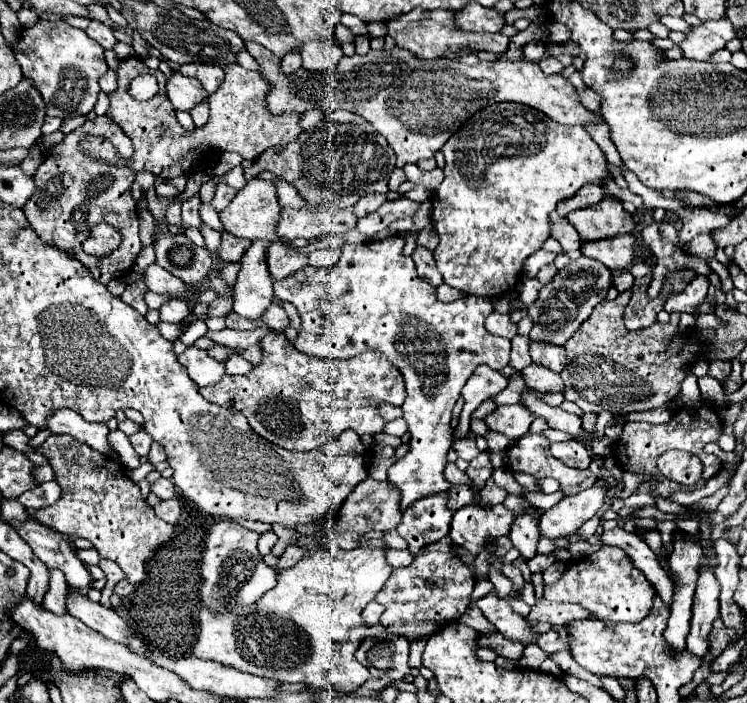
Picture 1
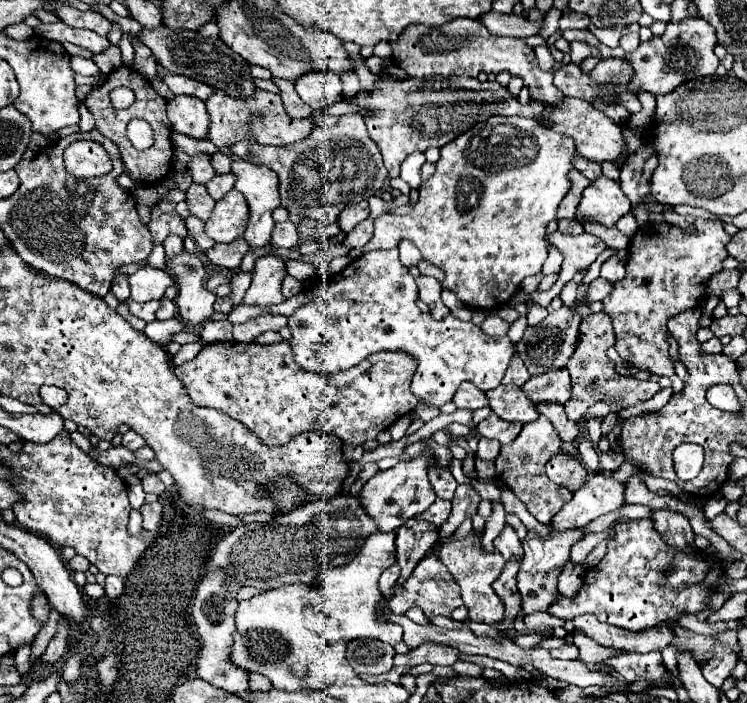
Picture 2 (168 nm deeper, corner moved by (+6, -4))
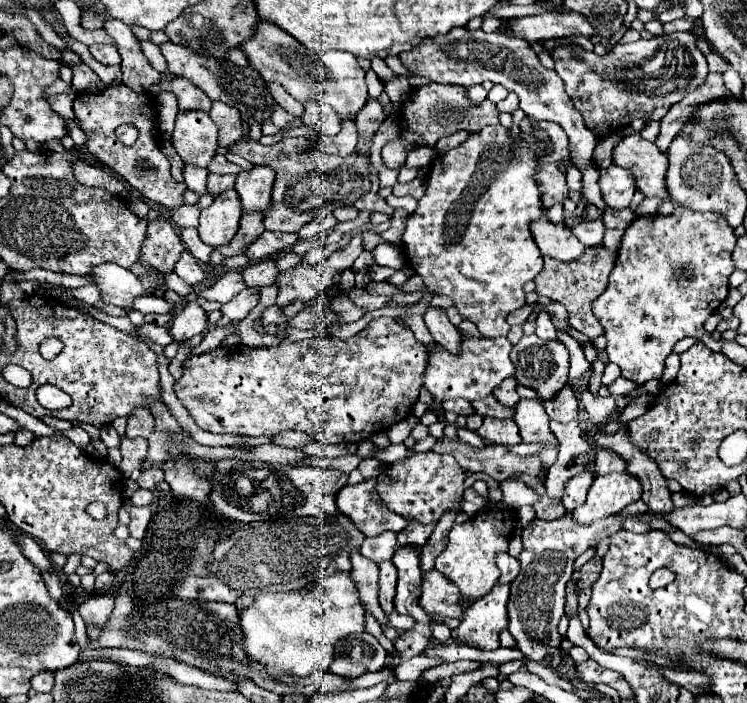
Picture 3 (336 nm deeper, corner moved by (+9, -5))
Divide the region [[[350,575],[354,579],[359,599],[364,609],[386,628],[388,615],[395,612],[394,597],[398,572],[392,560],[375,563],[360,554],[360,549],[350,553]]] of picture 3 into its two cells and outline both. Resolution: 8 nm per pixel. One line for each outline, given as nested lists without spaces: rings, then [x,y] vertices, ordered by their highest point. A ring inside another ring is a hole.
[[[360,549],[352,550],[349,560],[352,564],[350,575],[357,585],[359,599],[363,608],[373,617],[376,617],[382,629],[386,628],[388,615],[383,612],[378,602],[378,563],[365,558],[360,554]]]
[[[392,560],[378,563],[379,593],[378,602],[385,614],[395,612],[394,597],[398,582],[398,572]]]

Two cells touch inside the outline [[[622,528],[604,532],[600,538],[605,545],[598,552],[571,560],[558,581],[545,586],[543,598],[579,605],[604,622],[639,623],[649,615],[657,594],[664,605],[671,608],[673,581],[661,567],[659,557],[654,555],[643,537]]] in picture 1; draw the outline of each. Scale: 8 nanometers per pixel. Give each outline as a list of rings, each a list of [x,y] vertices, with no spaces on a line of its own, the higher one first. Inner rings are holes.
[[[616,527],[606,531],[600,537],[610,546],[615,546],[626,552],[635,567],[644,573],[645,577],[654,585],[660,600],[664,605],[671,608],[673,602],[673,581],[668,577],[664,568],[661,567],[659,557],[654,555],[643,537],[632,532],[624,531],[623,527]]]
[[[605,544],[589,557],[571,560],[565,570],[558,581],[545,586],[543,598],[579,605],[604,622],[639,623],[652,610],[657,590],[623,549]]]

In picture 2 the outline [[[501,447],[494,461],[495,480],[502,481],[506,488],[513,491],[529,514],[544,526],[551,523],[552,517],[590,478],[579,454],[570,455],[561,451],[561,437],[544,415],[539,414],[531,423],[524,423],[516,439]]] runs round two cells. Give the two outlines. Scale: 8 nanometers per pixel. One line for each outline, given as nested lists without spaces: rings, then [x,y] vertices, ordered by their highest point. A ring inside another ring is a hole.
[[[539,414],[539,417],[531,423],[523,424],[522,431],[512,443],[501,447],[500,454],[494,461],[495,480],[502,481],[506,488],[513,491],[513,495],[524,503],[529,514],[537,519],[537,522],[548,526],[552,517],[574,496],[573,491],[557,486],[557,483],[550,481],[546,475],[547,461],[550,460],[551,455],[561,451],[561,437],[558,431],[554,429],[547,417]]]
[[[558,451],[558,453],[551,455],[545,468],[550,481],[557,483],[557,486],[566,487],[566,489],[576,492],[590,478],[584,466],[584,461],[579,454],[570,455],[570,453]]]

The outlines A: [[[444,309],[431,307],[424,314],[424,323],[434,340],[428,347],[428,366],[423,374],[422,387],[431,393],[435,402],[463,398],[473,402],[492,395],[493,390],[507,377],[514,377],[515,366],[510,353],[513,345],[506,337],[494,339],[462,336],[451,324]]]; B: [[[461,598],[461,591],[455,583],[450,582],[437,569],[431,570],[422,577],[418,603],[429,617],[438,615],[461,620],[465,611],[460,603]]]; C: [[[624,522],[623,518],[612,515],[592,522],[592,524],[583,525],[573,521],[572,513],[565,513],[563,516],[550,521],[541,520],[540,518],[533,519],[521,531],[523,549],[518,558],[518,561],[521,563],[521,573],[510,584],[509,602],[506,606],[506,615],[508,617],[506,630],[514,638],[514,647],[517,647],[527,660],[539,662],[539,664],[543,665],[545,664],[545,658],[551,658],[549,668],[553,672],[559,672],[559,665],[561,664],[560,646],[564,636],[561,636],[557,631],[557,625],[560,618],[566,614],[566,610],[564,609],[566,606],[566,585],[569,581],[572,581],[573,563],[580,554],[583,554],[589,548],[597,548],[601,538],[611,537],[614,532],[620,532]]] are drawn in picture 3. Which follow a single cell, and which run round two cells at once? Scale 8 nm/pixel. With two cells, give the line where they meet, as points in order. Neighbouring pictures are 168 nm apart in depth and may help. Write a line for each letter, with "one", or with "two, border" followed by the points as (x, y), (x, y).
A: two, border (463, 336), (461, 338), (460, 351), (456, 354), (435, 344)
B: one
C: one

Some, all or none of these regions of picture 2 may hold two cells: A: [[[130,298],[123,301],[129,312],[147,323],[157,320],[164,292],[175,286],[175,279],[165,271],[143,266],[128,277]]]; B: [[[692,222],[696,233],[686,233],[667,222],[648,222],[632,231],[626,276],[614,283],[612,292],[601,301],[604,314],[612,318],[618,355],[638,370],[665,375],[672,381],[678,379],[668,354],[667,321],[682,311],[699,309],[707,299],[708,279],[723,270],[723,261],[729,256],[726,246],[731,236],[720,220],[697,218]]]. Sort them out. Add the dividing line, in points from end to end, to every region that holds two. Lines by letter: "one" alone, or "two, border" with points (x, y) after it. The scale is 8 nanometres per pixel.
A: two, border (130, 298), (138, 302), (153, 299), (159, 300)
B: one

